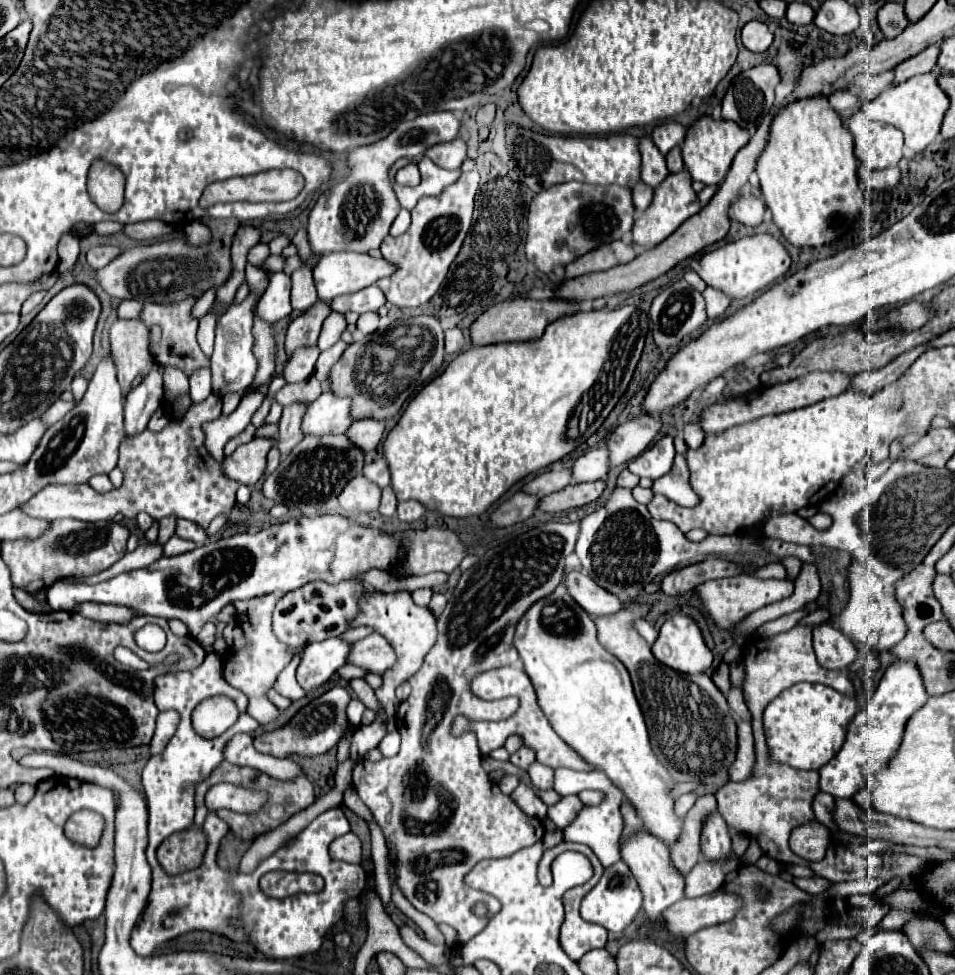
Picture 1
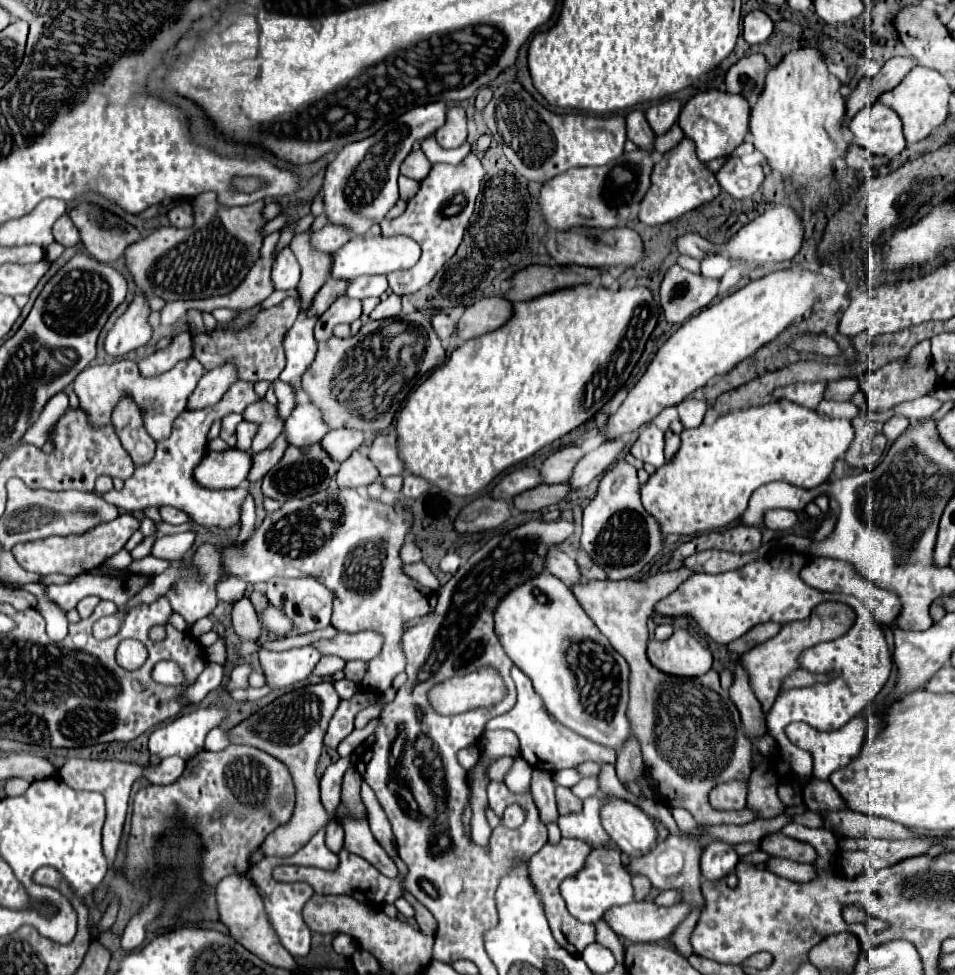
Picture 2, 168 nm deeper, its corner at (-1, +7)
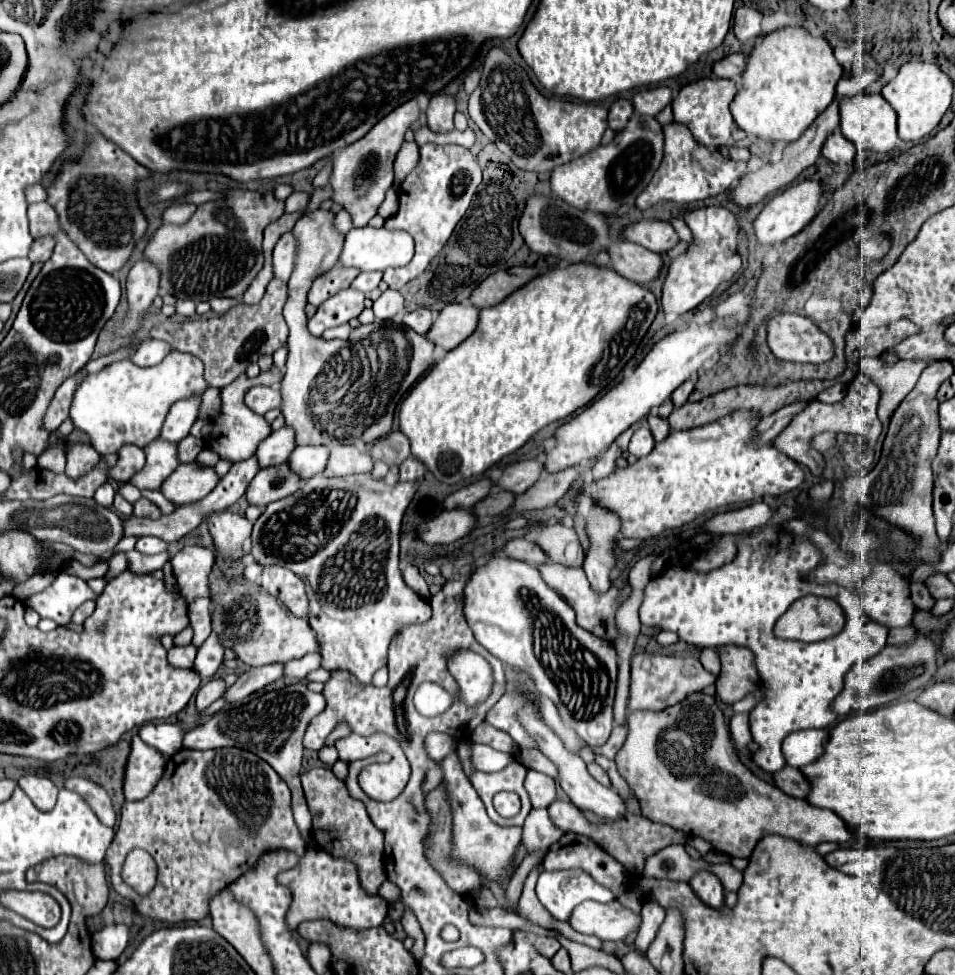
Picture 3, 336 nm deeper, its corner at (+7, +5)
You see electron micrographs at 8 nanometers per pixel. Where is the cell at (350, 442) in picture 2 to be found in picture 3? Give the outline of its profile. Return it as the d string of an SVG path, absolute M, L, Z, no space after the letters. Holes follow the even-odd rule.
M299 445L291 453L289 461L293 471L297 471L303 479L309 479L315 473L323 473L323 469L327 467L327 457L329 457L327 445Z

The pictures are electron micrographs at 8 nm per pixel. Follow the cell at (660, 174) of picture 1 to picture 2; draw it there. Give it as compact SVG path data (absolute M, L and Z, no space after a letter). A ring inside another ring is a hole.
M631 111L627 117L627 139L631 139L637 147L643 149L653 149L653 141L655 141L655 133L651 131L645 113L643 111Z

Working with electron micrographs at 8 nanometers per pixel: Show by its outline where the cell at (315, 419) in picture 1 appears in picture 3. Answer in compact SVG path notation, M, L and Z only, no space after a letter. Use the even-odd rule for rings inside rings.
M285 425L277 431L273 431L267 441L263 441L257 447L257 459L261 463L261 467L269 467L269 465L279 465L285 463L289 459L289 455L295 449L295 429L291 429L291 425Z

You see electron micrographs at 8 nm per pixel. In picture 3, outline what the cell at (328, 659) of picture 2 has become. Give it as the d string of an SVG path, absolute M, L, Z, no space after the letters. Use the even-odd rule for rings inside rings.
M307 653L301 659L295 661L287 661L285 663L285 677L293 677L293 679L305 679L311 671L321 667L321 655L319 653Z

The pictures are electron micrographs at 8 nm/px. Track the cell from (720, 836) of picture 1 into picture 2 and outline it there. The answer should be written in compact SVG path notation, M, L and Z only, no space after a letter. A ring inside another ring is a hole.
M709 841L701 855L701 875L707 881L725 879L735 869L737 863L739 855L733 851L731 845Z

